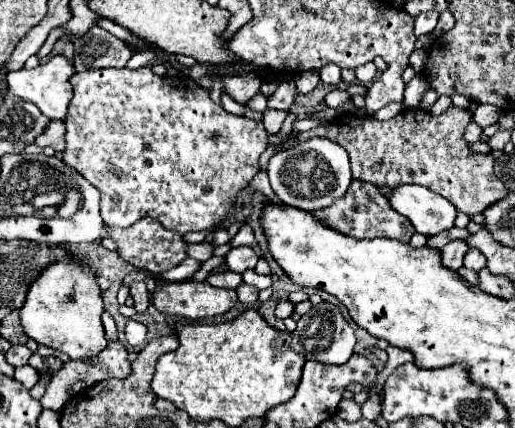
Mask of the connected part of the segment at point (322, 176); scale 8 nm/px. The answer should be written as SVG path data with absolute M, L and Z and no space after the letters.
M311 138L299 146L277 152L267 164L267 176L281 202L299 210L327 208L347 192L353 180L347 150L327 138Z

